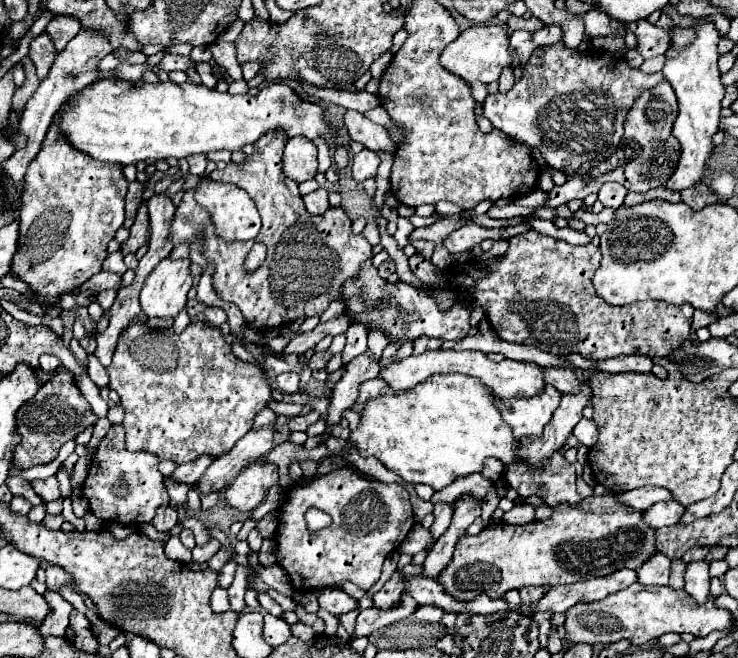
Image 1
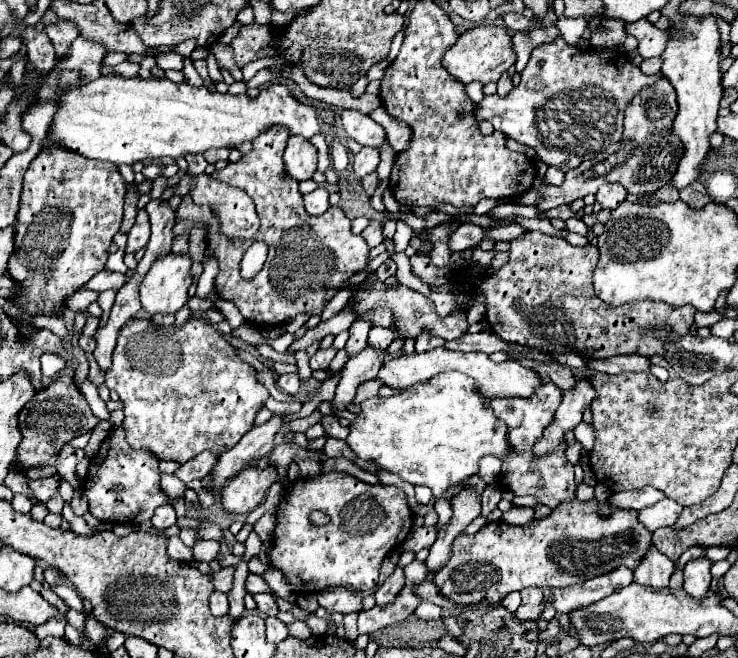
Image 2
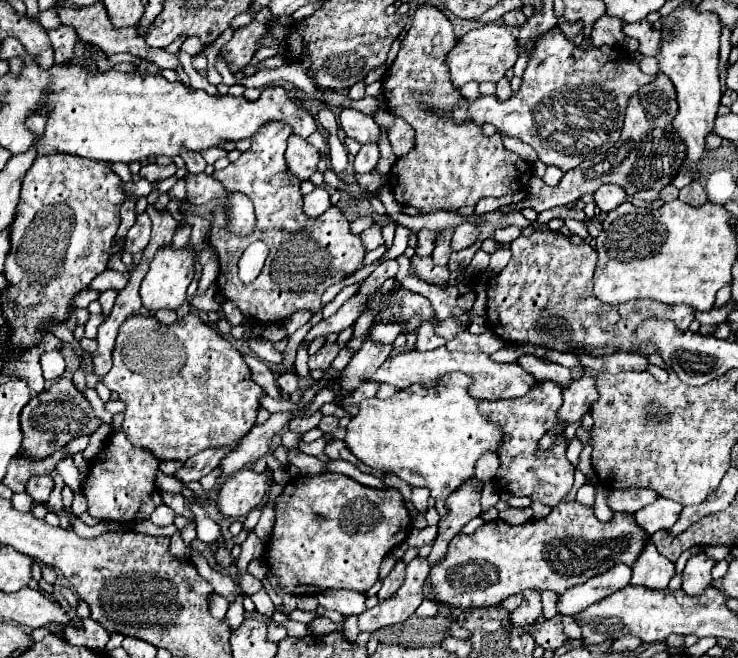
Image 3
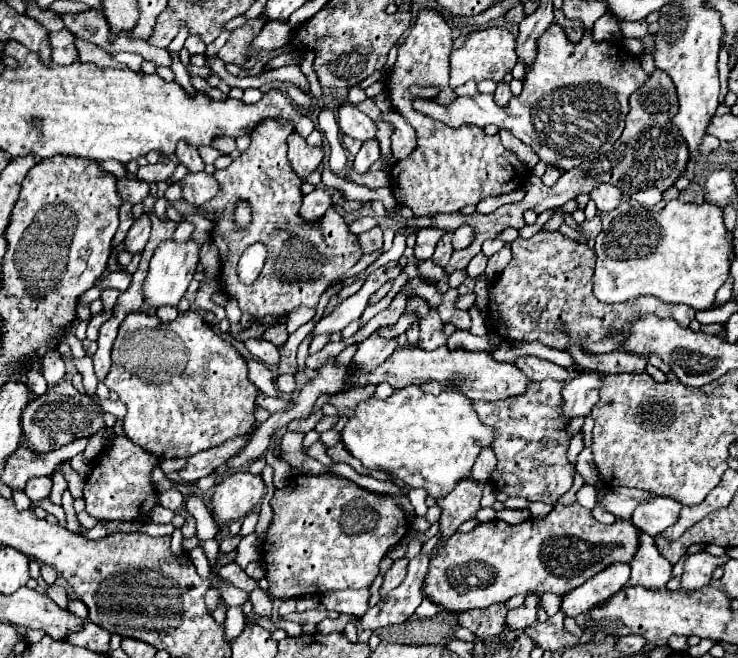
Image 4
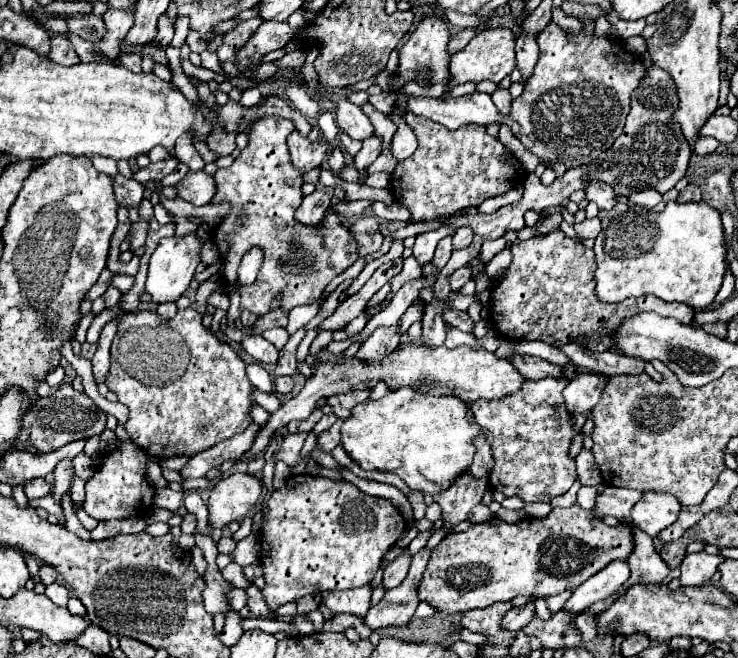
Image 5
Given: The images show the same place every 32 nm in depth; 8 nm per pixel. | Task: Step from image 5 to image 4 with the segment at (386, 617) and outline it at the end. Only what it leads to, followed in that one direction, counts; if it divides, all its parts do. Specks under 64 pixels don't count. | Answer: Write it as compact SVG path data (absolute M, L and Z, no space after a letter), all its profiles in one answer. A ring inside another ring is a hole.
M430 554L414 556L410 560L404 582L396 590L392 590L386 598L382 598L374 608L370 608L364 614L364 618L360 618L360 624L368 630L378 630L390 624L406 622L424 600L420 596L420 584L424 582L428 562L430 562Z

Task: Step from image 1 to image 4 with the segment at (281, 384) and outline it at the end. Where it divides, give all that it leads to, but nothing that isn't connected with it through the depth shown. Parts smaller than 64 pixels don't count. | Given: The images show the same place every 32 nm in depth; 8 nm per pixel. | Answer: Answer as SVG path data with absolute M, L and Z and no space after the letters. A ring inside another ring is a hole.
M284 374L284 376L278 376L276 378L276 388L280 394L292 394L294 388L296 388L296 382L294 382L294 376L290 374Z

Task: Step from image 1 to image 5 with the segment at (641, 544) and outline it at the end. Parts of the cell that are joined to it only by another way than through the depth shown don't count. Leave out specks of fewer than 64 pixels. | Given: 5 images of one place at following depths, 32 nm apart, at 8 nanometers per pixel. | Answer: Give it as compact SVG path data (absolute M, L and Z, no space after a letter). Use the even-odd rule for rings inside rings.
M578 504L570 508L554 508L546 518L522 518L520 522L508 524L500 518L490 518L482 524L472 524L466 532L454 534L450 532L430 556L430 562L422 574L418 584L420 602L432 604L432 608L456 614L468 612L476 608L486 608L494 602L508 602L516 596L554 596L564 592L566 588L578 588L584 580L600 572L604 564L612 560L626 560L632 552L632 530L628 524L622 526L606 526L596 520L590 510L580 508Z

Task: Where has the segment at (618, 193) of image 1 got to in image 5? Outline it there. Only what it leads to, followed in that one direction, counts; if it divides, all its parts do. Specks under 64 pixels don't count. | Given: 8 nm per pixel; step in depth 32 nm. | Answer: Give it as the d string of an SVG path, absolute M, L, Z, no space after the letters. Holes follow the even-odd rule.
M588 180L584 192L586 192L586 198L596 202L600 210L610 210L616 204L616 198L618 198L618 194L612 192L612 188L606 182L600 182L600 180Z

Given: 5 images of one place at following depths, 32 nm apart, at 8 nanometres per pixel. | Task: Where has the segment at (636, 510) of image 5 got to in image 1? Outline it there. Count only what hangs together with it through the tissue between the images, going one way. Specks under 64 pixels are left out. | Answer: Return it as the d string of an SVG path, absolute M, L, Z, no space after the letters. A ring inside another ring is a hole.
M666 500L666 502L658 502L658 504L650 506L648 510L644 510L642 518L650 528L658 530L662 526L678 524L682 514L684 514L684 506L682 504L678 504L676 500Z

